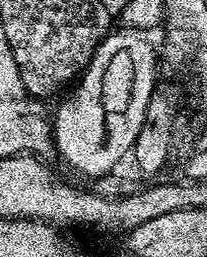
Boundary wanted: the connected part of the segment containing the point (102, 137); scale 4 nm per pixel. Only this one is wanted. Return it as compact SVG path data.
M125 27L119 30L102 38L76 84L65 94L66 102L52 113L57 156L62 156L76 172L87 173L93 179L113 173L121 157L133 150L159 80L158 57L146 38L149 36Z

